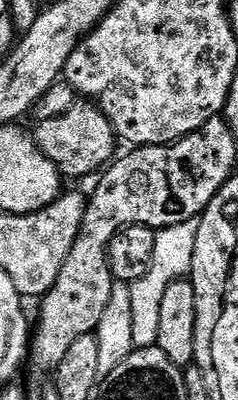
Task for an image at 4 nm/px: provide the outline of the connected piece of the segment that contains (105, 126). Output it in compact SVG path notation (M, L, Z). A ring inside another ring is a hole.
M77 101L66 113L58 117L41 119L35 124L34 138L38 149L61 173L61 176L80 179L83 175L92 175L107 168L117 154L118 136L110 121L91 101ZM113 154L113 155L112 155ZM100 167L100 168L99 168Z

